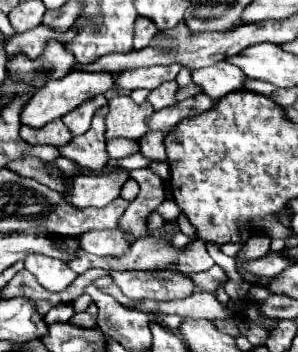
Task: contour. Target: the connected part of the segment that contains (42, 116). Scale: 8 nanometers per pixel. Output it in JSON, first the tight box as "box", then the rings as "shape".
{"box":[20,70,112,128],"shape":[[[74,70],[60,80],[48,80],[42,88],[36,88],[32,98],[22,106],[20,122],[32,128],[40,128],[56,118],[62,118],[64,114],[80,106],[80,102],[86,102],[88,98],[94,98],[98,94],[104,94],[110,88],[112,88],[112,74],[88,74],[82,70]]]}

